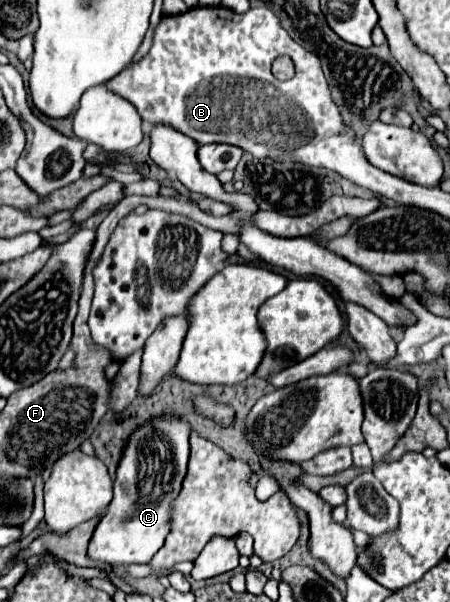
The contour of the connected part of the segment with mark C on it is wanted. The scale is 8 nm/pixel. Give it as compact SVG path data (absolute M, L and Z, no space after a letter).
M181 415L151 417L125 443L113 499L89 541L89 557L103 563L149 563L169 535L171 505L181 491L189 459L189 425Z

